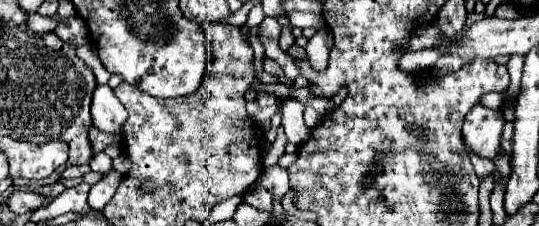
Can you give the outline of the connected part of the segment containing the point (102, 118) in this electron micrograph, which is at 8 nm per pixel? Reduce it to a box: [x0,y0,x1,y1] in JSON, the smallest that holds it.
[91,86,127,134]

